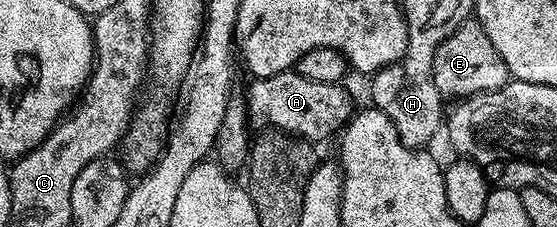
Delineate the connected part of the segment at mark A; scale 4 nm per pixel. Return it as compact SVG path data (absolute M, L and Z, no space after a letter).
M297 71L261 77L250 83L252 85L245 92L245 100L252 126L270 126L272 130L301 137L304 141L320 143L330 133L338 134L353 116L351 97L343 90L342 84L313 83L313 79L305 79Z

